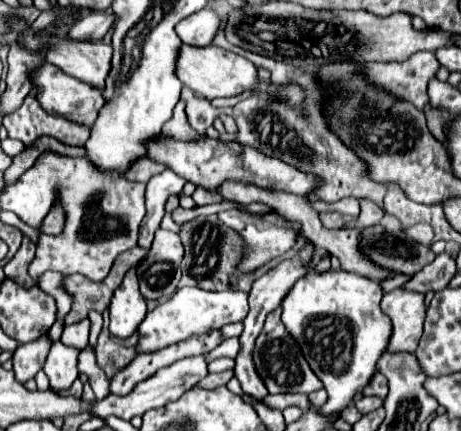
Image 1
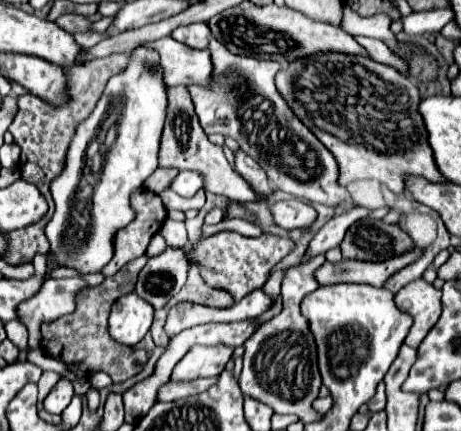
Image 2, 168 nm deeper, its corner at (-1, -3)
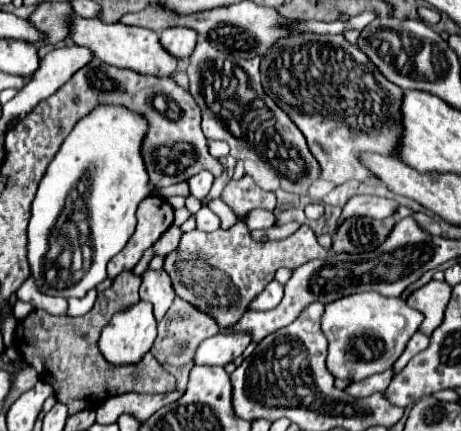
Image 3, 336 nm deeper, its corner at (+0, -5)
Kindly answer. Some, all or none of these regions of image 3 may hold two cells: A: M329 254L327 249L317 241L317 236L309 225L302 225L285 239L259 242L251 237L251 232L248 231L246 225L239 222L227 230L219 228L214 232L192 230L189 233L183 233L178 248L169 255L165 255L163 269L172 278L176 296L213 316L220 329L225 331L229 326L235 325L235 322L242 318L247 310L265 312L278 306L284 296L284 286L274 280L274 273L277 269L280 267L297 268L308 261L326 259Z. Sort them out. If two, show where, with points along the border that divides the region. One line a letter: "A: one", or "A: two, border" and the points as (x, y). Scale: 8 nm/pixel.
A: two, border (273, 280), (246, 306), (247, 309)

